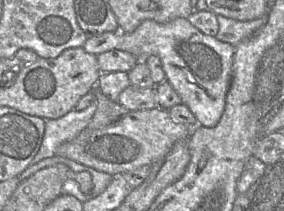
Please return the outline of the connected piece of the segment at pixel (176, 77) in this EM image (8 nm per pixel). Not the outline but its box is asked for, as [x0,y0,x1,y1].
[83,18,235,127]

